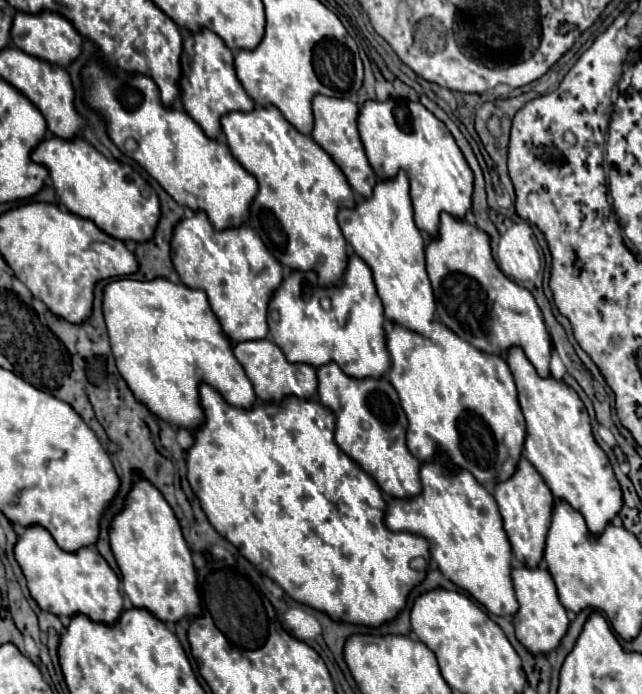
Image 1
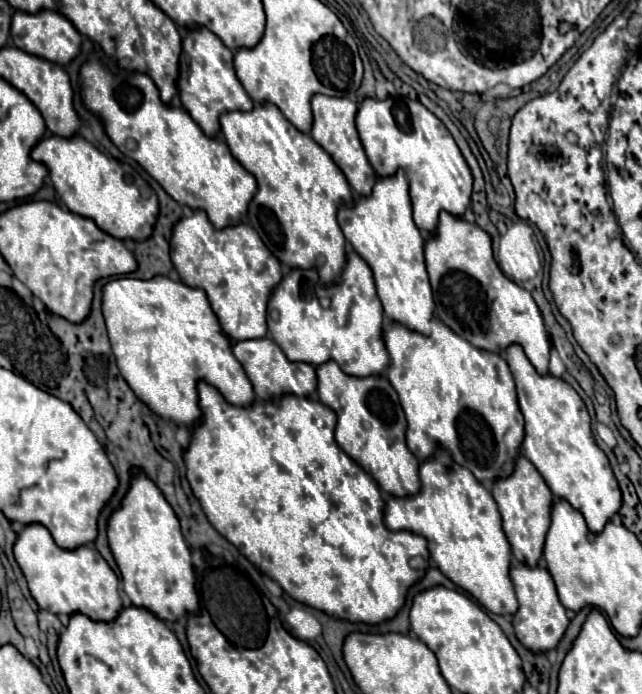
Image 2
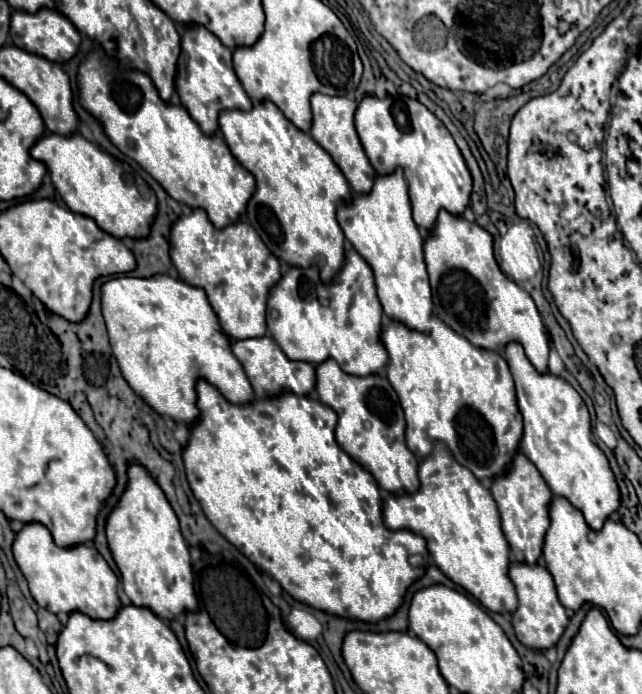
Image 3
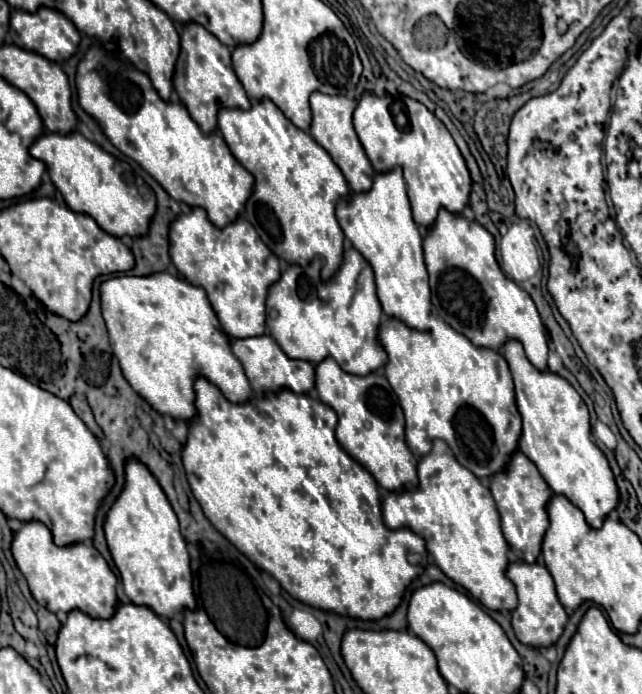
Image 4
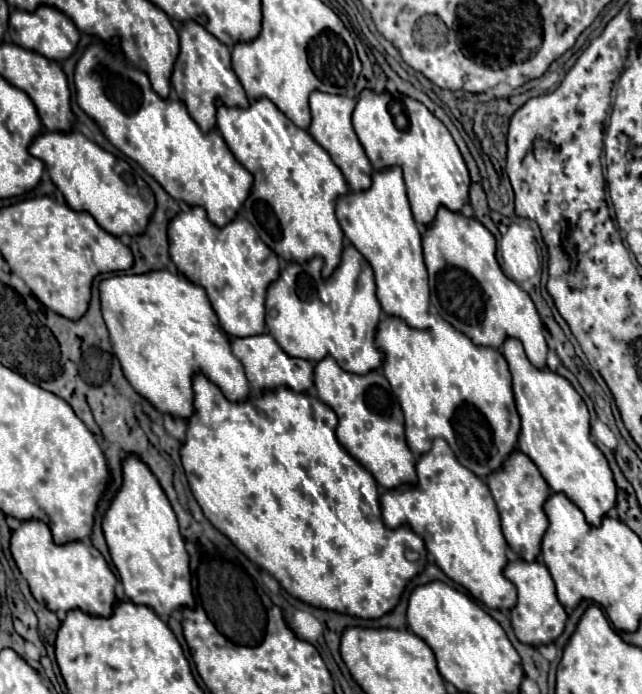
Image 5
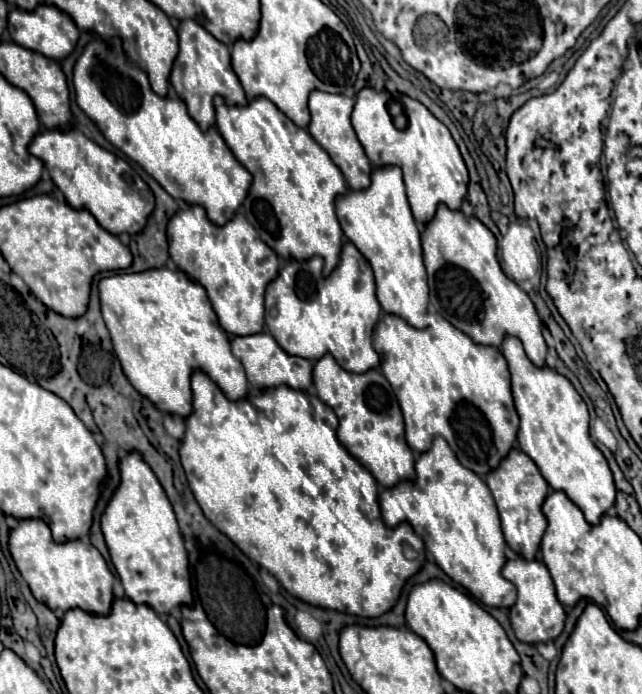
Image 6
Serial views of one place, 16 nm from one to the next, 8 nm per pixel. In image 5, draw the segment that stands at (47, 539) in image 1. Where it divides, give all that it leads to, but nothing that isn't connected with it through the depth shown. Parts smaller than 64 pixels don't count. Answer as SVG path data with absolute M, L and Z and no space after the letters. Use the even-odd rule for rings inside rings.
M26 520L18 530L12 532L10 552L38 604L46 606L52 612L70 612L78 608L90 616L112 614L112 608L116 604L116 576L108 568L102 554L88 540L58 546L54 544L50 528L44 522Z

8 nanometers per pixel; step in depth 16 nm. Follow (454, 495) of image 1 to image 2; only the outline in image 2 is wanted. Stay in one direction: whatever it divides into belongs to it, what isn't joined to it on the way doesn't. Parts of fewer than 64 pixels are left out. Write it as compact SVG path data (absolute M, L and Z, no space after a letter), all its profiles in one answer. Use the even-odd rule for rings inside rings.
M444 450L420 464L420 494L388 498L384 522L390 530L406 530L428 540L432 560L456 586L470 592L486 610L506 616L518 610L510 580L512 552L500 524L500 512L492 494L468 472L450 460Z

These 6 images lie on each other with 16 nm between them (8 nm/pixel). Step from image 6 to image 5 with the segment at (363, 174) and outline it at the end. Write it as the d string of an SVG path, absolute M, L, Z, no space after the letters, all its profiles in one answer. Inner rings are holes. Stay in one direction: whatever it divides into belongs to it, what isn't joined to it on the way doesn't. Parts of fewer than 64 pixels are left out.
M312 92L310 94L310 110L312 110L312 124L310 124L310 136L330 154L334 164L342 170L344 178L348 180L348 186L352 192L362 192L372 186L372 164L364 154L364 148L360 140L356 140L356 132L352 128L352 108L356 106L356 100L346 96L334 96L324 92Z

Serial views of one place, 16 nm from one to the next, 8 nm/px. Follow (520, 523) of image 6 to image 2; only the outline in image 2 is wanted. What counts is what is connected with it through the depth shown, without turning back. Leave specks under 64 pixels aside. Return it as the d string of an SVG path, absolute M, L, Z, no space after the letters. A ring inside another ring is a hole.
M520 456L520 460L516 460L516 472L512 472L508 480L496 482L492 496L498 502L498 510L502 514L502 526L512 546L514 558L520 564L538 566L544 550L544 538L550 528L550 508L554 502L554 496L550 488L544 484L544 478L540 476L540 472L536 472L536 468L532 468L532 462Z

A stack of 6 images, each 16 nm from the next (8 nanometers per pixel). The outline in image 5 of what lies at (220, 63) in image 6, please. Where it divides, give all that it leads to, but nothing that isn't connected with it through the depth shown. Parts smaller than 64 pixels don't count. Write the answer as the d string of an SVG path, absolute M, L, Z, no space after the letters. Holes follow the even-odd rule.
M184 22L180 28L180 54L172 74L172 86L178 98L186 104L188 114L208 132L208 128L216 128L216 98L224 100L230 108L248 108L246 92L236 78L230 64L230 50L220 40L216 40L204 26L196 22Z

